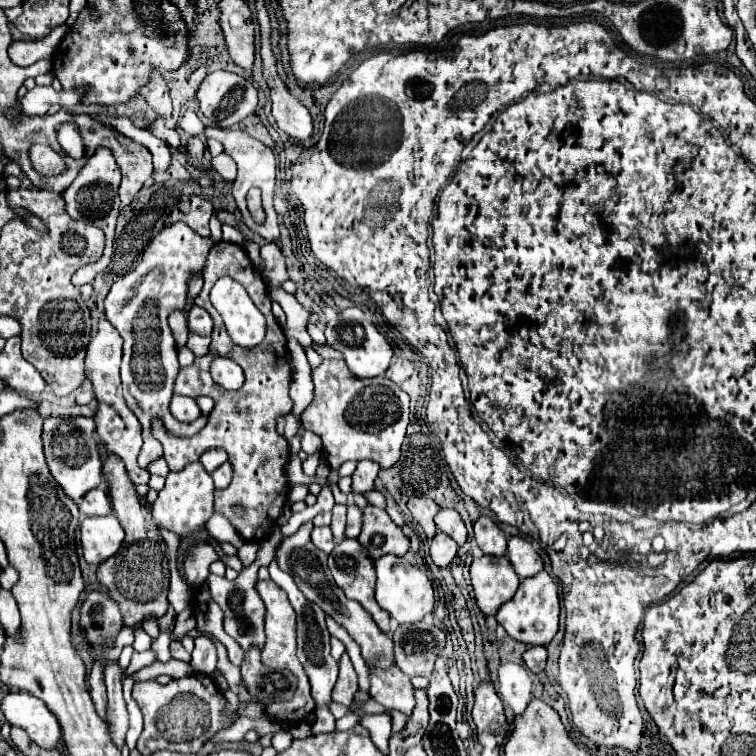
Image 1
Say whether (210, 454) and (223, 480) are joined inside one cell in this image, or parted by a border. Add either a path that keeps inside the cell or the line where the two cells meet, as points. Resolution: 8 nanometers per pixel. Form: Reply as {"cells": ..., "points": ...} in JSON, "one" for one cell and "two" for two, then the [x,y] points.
{"cells":"two","points":[[211,474],[215,469],[218,469],[223,463],[225,463],[225,461],[228,460]]}

